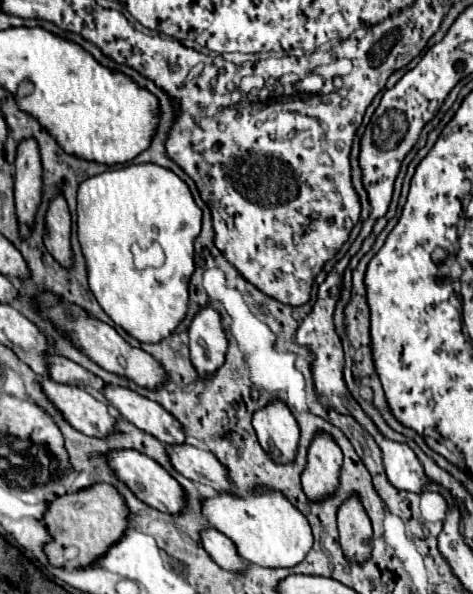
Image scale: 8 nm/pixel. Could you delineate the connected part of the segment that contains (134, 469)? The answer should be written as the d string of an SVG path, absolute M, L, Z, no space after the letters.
M116 450L108 454L110 466L114 468L116 476L148 506L166 512L166 514L182 514L186 510L186 498L182 498L182 486L178 480L174 480L156 460L148 458L142 452L136 450Z

